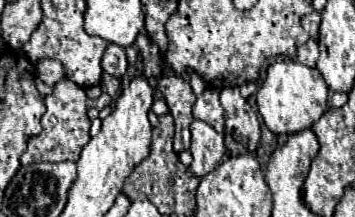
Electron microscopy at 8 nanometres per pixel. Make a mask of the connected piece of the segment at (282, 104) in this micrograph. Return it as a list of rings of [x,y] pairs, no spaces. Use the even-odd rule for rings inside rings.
[[[284,58],[268,66],[266,78],[256,94],[256,102],[258,102],[258,112],[264,124],[274,134],[294,134],[294,132],[310,128],[326,112],[328,86],[316,68]]]

